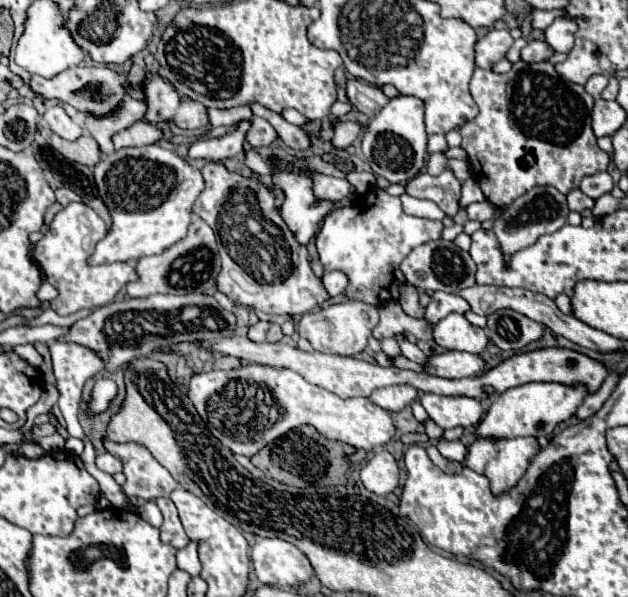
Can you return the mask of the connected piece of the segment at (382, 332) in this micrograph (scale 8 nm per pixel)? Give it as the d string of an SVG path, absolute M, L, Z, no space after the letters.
M388 300L380 304L380 322L374 328L374 338L392 338L398 332L414 334L418 340L432 342L432 326L426 320L418 320L408 316L398 300Z

